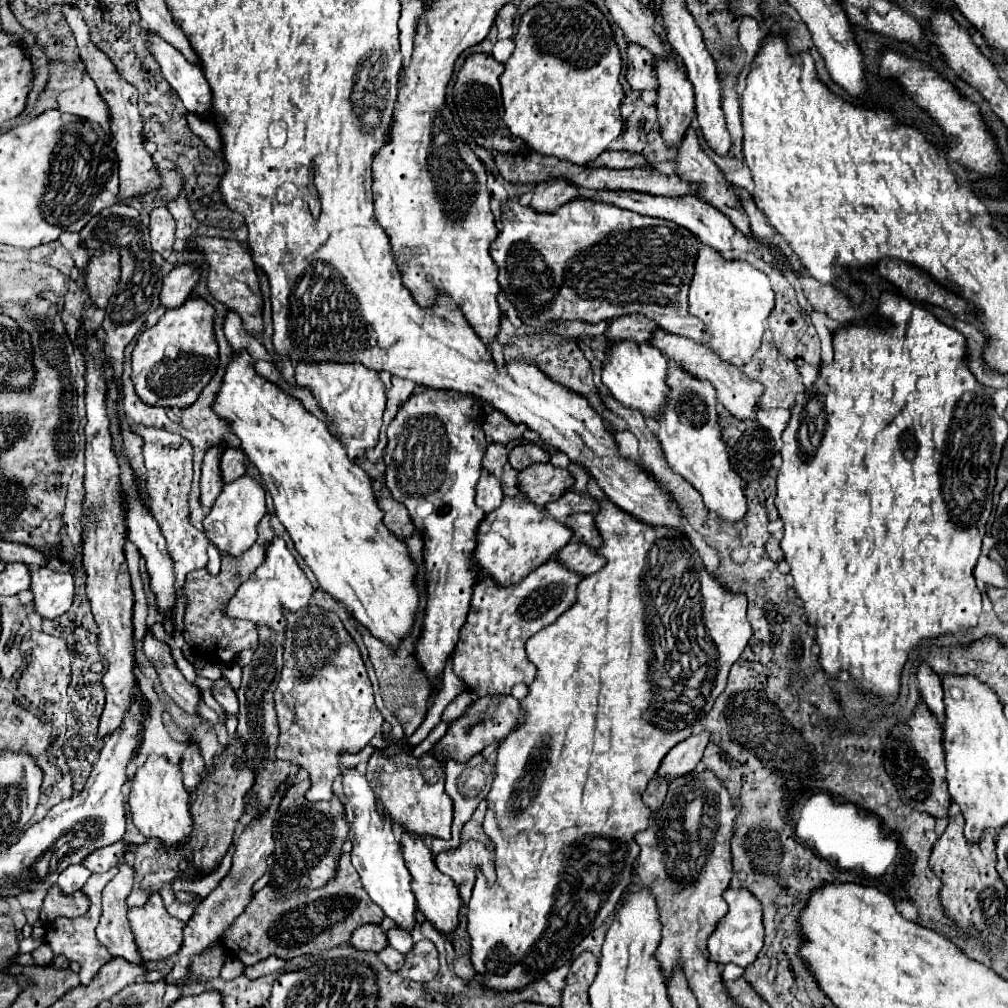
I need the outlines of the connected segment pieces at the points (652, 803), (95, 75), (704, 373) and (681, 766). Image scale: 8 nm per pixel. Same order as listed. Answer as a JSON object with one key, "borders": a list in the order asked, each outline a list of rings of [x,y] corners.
{"borders":[[[[655,777],[643,793],[643,803],[655,813],[663,805],[665,795],[667,795],[667,781],[661,781],[659,777]]],[[[63,7],[63,13],[67,17],[69,27],[73,29],[73,35],[77,39],[77,47],[79,47],[79,57],[83,59],[87,73],[91,75],[91,79],[95,81],[101,97],[107,101],[109,111],[111,111],[111,131],[113,131],[113,141],[115,141],[115,151],[117,151],[117,159],[119,159],[119,179],[121,179],[121,191],[119,191],[119,201],[127,201],[135,195],[143,195],[155,187],[159,187],[161,179],[157,173],[155,163],[151,161],[151,155],[145,151],[143,147],[143,133],[141,133],[141,117],[137,111],[137,89],[133,85],[129,85],[117,71],[115,65],[109,61],[109,57],[99,51],[91,41],[89,41],[89,33],[87,33],[87,25],[81,17],[81,13],[73,7]]],[[[657,329],[653,333],[653,345],[659,347],[667,355],[667,359],[679,363],[683,367],[683,371],[689,373],[691,377],[695,377],[699,381],[709,381],[715,387],[715,391],[717,391],[717,401],[727,411],[731,411],[735,417],[739,417],[739,419],[753,419],[753,409],[757,407],[755,401],[761,395],[761,385],[757,385],[755,381],[749,381],[749,377],[745,377],[741,373],[741,369],[737,369],[733,365],[725,365],[725,361],[721,361],[713,351],[705,349],[703,343],[691,341],[687,337],[665,333],[663,329]]],[[[695,731],[691,737],[687,737],[685,741],[677,743],[663,759],[661,767],[659,767],[659,777],[673,781],[677,777],[683,777],[687,773],[693,773],[697,763],[703,757],[705,745],[709,741],[709,733],[705,731]]]]}

